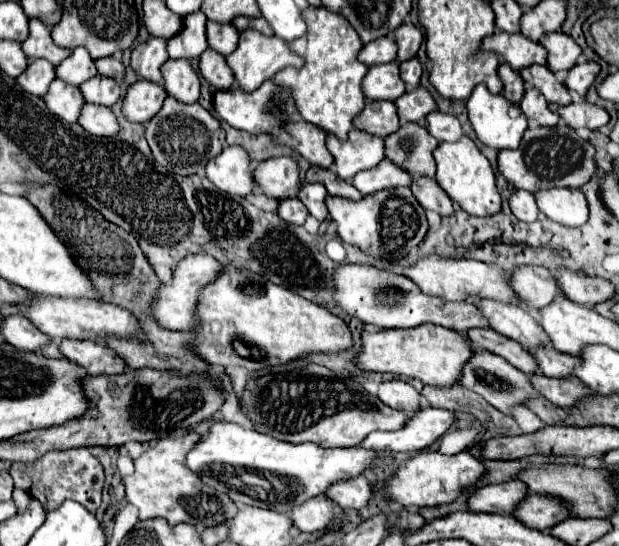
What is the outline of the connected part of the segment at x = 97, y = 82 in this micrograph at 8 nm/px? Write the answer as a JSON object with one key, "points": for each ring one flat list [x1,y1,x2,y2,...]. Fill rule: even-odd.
{"points":[[94,76,86,80,80,86,84,100,92,104,102,104,102,106,112,106,120,98,120,84,116,80,110,80,108,76]]}

